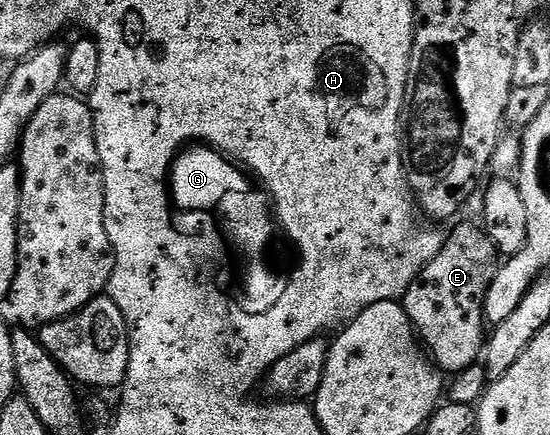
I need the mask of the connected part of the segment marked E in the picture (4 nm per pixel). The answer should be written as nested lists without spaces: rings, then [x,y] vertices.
[[[461,223],[453,232],[445,235],[445,243],[439,249],[439,253],[423,268],[417,280],[406,289],[403,306],[407,317],[411,321],[413,330],[417,332],[418,340],[423,344],[424,350],[442,372],[462,371],[474,366],[482,358],[487,338],[484,301],[487,297],[487,289],[491,289],[491,281],[495,277],[498,266],[498,249],[484,230],[480,226],[472,227],[469,223]]]

